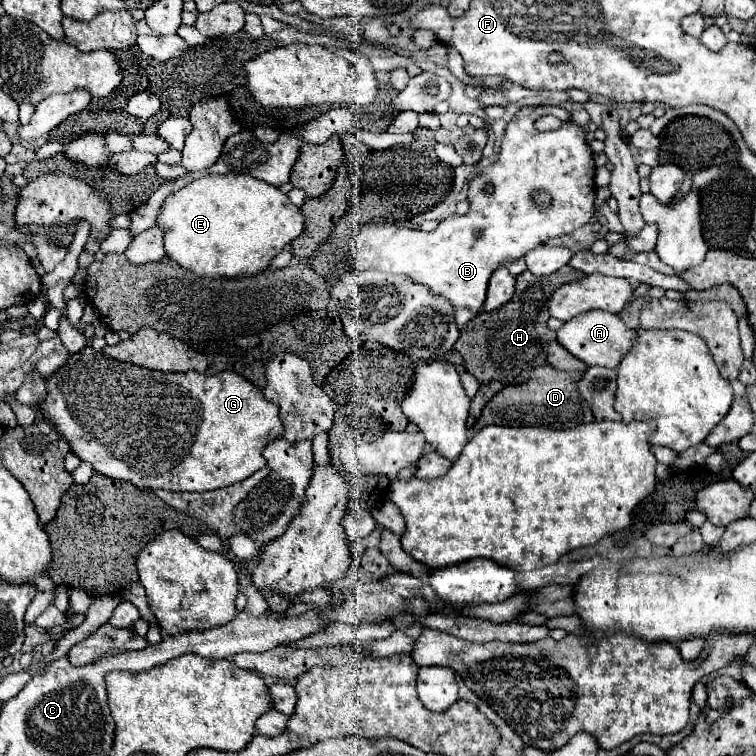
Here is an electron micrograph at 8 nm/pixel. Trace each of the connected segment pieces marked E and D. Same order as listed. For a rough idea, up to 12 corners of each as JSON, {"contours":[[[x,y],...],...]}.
{"contours":[[[208,175],[156,223],[200,277],[256,275],[304,229],[278,187]],[[540,365],[482,409],[486,425],[570,429],[594,421],[582,371]]]}

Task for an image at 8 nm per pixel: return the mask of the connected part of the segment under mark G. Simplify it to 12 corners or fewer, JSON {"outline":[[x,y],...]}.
{"outline":[[84,347],[44,417],[96,473],[212,491],[266,465],[278,407],[234,371]]}

